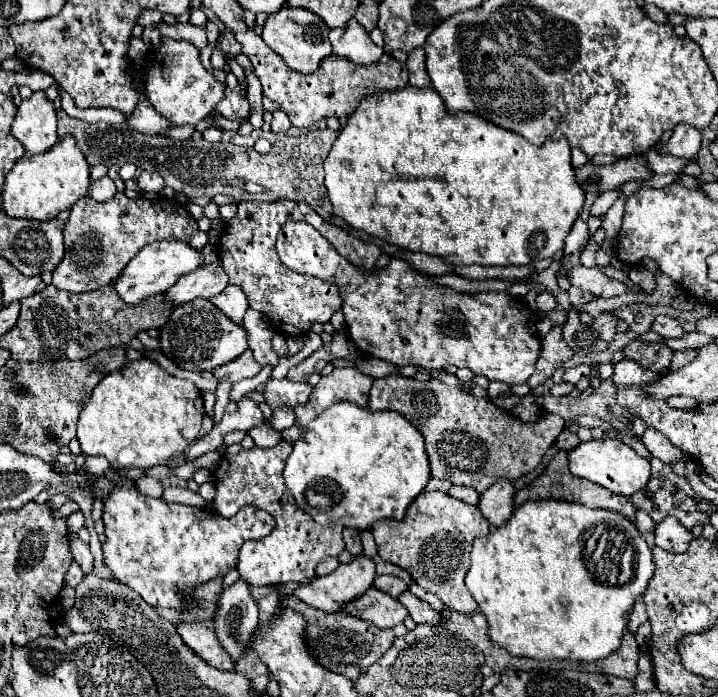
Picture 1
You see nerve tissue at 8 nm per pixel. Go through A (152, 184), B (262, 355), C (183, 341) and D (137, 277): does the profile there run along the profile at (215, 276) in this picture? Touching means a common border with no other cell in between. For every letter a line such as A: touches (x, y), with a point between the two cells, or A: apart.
A: apart
B: apart
C: touches (193, 300)
D: touches (180, 276)

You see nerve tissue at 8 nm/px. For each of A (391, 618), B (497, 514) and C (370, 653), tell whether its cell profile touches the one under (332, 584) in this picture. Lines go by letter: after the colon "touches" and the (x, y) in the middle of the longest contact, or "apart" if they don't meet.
A: touches (354, 598)
B: apart
C: touches (314, 607)

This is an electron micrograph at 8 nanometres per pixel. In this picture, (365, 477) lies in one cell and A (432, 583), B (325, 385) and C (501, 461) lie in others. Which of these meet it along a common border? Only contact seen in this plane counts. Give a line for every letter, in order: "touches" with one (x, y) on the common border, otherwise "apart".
A: touches (404, 513)
B: touches (337, 402)
C: touches (414, 426)

